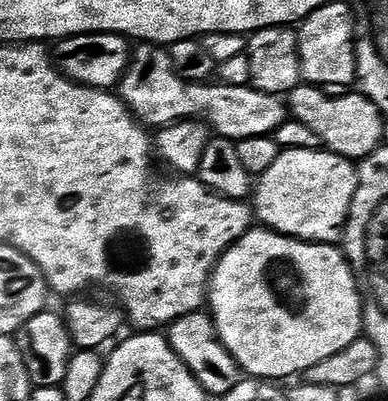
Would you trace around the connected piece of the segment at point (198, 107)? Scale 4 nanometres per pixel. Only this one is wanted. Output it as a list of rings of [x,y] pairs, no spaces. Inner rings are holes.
[[[140,44],[132,50],[132,61],[120,82],[118,94],[145,127],[163,128],[174,122],[200,119],[219,137],[230,138],[235,143],[250,136],[275,135],[276,129],[290,118],[281,95],[255,90],[251,84],[225,86],[182,80],[172,67],[171,53],[151,44]]]

